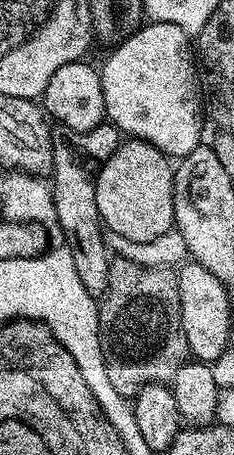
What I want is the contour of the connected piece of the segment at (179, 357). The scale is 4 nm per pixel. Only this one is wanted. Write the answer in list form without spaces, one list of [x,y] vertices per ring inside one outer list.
[[[132,262],[134,268],[130,268],[130,286],[124,286],[122,294],[124,298],[114,298],[116,306],[104,306],[98,304],[98,333],[100,334],[100,350],[104,354],[104,362],[108,366],[108,379],[111,380],[112,386],[116,386],[116,390],[120,390],[120,394],[127,398],[133,398],[141,388],[149,384],[166,384],[170,382],[182,364],[191,359],[188,350],[188,338],[184,338],[184,330],[180,326],[180,292],[178,290],[178,274],[177,271],[169,268],[153,268],[152,266],[136,266],[136,262]]]

